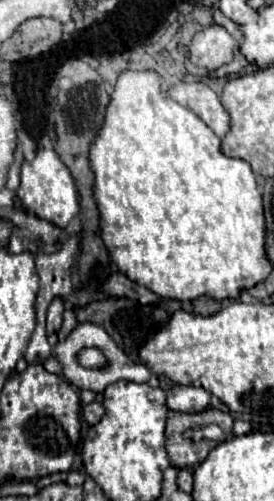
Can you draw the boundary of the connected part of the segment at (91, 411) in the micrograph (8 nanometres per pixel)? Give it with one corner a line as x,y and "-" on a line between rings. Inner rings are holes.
91,402
91,404
85,404
83,406
83,418
85,418
85,422
87,424
97,424
97,420
101,420
101,416
103,416
103,406
99,404
99,402

